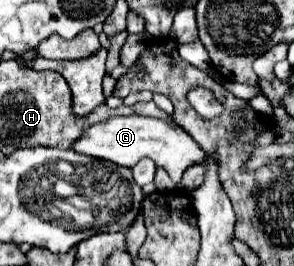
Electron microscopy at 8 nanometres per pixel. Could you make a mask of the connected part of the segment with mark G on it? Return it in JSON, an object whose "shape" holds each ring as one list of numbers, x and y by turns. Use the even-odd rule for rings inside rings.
{"shape":[[115,115,103,123,95,123,81,133,81,137,71,145,71,149,81,155,105,159,123,167,133,167,141,157,149,157,155,161,157,167,163,167,175,183,181,181,181,175,187,167,203,163,205,159,205,151,191,139,191,135,187,135,187,131,183,131,181,127,173,127,161,119,141,115]]}

